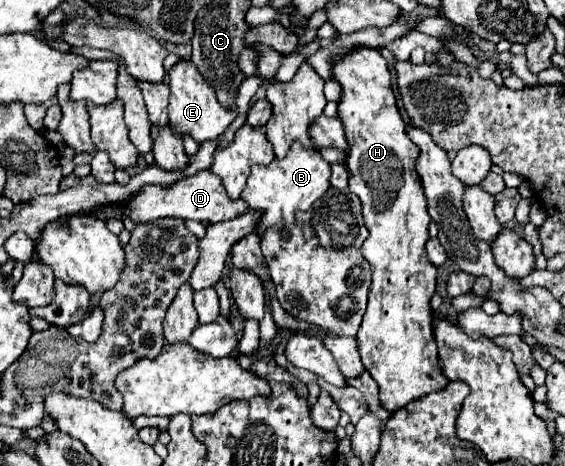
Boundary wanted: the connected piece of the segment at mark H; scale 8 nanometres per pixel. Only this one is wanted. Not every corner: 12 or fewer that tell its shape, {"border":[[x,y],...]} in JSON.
{"border":[[379,49],[339,57],[369,229],[361,361],[393,413],[447,387],[431,217]]}

